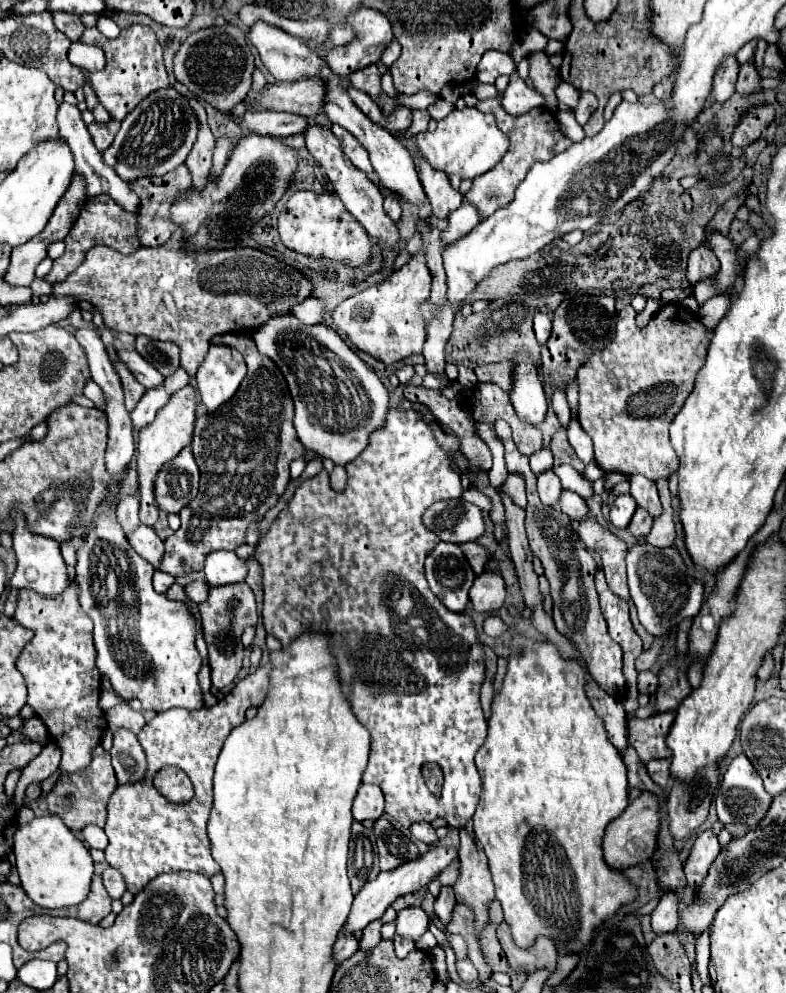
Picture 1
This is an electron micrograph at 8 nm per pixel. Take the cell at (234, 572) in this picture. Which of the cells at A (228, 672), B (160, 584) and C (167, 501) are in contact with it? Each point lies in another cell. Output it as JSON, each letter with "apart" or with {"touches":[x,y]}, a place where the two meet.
{"A":{"touches":[226,583]},"B":"apart","C":"apart"}

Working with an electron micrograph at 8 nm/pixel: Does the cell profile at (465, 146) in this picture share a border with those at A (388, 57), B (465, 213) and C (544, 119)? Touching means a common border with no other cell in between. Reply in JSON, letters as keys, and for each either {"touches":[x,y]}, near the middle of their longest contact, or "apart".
{"A":"apart","B":"apart","C":{"touches":[501,131]}}

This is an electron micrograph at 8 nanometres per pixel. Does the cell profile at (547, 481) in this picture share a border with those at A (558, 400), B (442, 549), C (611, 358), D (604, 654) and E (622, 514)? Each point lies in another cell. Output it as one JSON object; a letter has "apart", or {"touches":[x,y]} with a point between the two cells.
{"A":"apart","B":"apart","C":"apart","D":{"touches":[546,504]},"E":"apart"}

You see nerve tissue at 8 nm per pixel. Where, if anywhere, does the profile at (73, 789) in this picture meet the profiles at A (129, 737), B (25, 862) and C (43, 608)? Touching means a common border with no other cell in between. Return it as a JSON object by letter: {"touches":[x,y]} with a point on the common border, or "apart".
{"A":{"touches":[113,767]},"B":{"touches":[59,819]},"C":{"touches":[87,766]}}

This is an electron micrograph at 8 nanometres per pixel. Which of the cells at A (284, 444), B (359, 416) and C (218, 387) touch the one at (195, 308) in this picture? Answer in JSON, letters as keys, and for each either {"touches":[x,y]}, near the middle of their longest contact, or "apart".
{"A":{"touches":[220,334]},"B":{"touches":[270,318]},"C":{"touches":[202,361]}}

